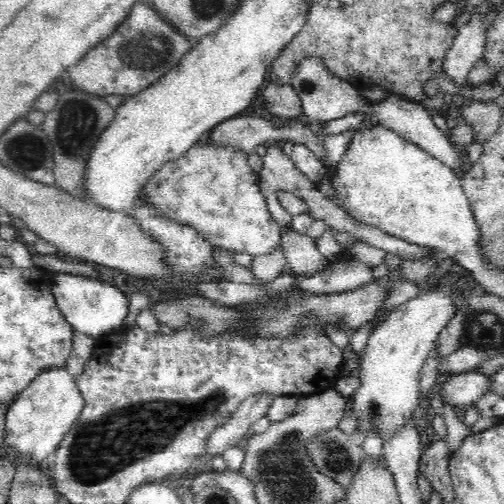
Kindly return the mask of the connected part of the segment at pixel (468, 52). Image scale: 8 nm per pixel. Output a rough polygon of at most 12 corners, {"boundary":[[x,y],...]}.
{"boundary":[[473,14],[443,60],[449,84],[477,87],[469,74],[485,50],[487,25]]}

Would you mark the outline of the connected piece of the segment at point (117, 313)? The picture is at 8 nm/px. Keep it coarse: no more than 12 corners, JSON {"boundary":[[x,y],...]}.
{"boundary":[[56,273],[64,320],[92,339],[119,329],[130,298],[112,283]]}

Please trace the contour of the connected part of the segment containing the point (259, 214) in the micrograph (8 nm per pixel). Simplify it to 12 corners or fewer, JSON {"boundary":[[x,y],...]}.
{"boundary":[[206,138],[164,161],[135,206],[215,250],[281,242],[248,154]]}

